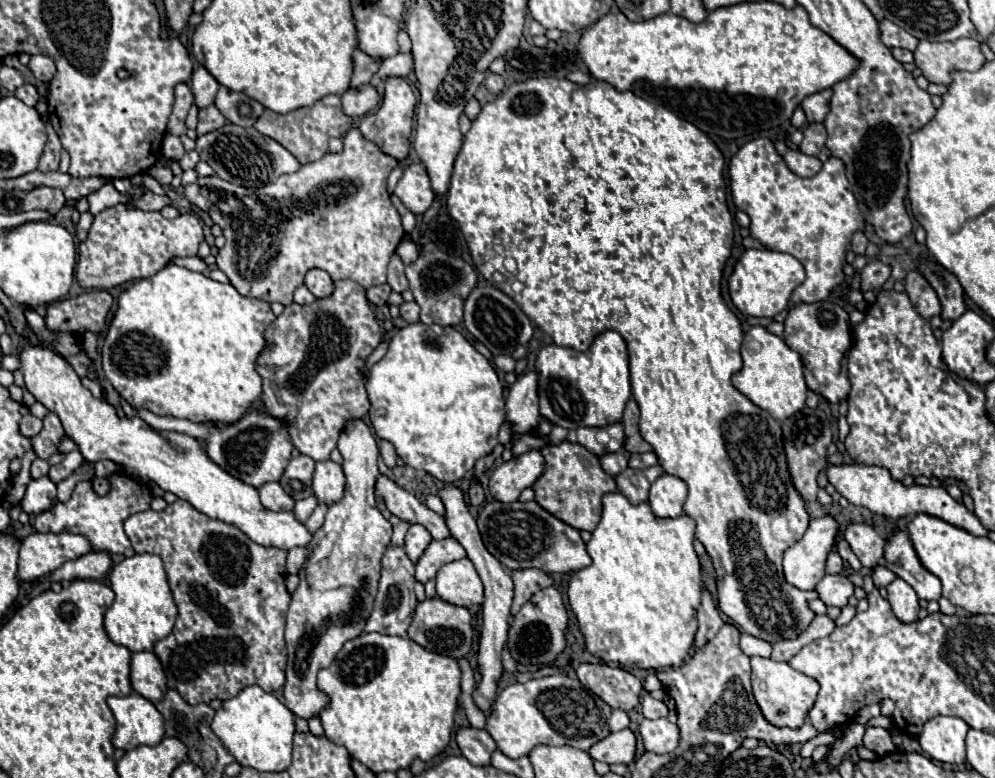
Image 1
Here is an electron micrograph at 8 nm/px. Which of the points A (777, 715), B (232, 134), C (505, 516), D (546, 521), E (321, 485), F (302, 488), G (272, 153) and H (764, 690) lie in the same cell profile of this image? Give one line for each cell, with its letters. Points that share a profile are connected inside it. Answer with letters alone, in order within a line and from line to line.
A H
B G
C D
E
F

